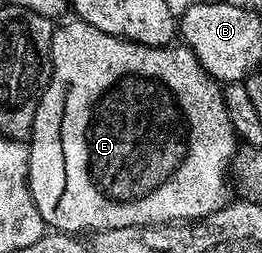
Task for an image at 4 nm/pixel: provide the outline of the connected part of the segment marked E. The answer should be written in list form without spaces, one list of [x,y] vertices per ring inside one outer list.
[[[68,19],[63,21],[65,24],[61,28],[59,25],[52,30],[52,77],[48,79],[44,93],[40,96],[28,144],[28,189],[45,225],[49,229],[69,234],[95,234],[102,230],[122,230],[126,226],[146,228],[154,224],[195,222],[228,205],[228,180],[230,184],[230,169],[232,158],[238,151],[238,137],[226,110],[221,85],[200,65],[195,54],[186,46],[155,48],[136,44],[133,40],[106,34],[85,20]]]

